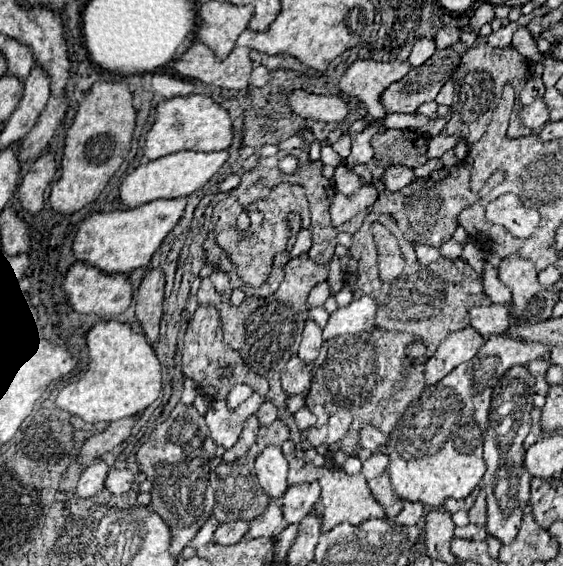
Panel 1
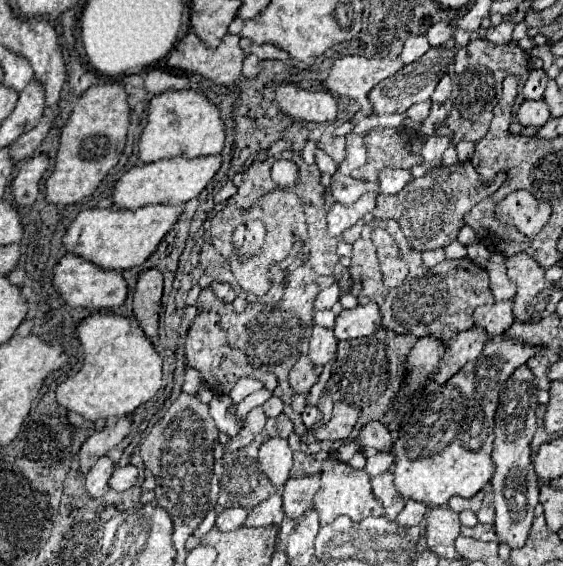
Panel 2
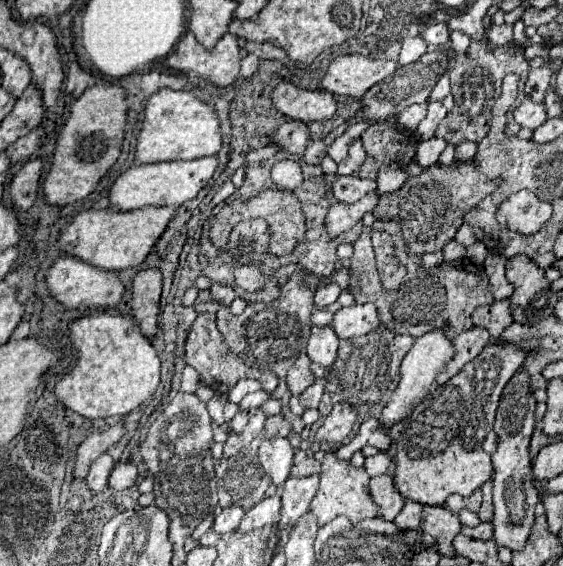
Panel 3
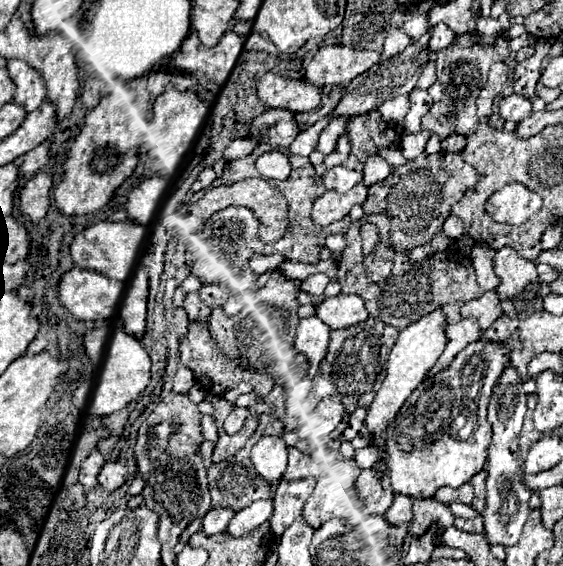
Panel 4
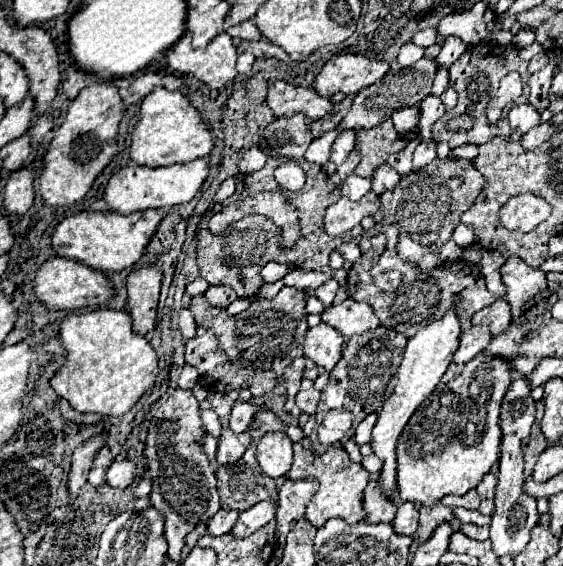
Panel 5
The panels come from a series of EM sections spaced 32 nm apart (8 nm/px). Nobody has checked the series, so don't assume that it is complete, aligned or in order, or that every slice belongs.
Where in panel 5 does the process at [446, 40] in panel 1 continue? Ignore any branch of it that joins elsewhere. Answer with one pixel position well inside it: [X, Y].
[427, 38]

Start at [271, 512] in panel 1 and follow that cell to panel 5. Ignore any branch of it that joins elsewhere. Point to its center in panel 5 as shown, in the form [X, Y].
[263, 513]

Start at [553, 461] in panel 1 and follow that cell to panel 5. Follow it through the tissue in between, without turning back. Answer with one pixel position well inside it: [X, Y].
[558, 458]

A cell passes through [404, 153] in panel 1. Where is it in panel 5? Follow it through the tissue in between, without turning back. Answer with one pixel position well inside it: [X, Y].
[375, 146]

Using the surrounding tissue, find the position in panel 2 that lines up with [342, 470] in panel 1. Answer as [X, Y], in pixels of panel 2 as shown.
[345, 466]

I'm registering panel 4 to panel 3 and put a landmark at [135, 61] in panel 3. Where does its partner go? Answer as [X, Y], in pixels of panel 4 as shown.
[144, 61]

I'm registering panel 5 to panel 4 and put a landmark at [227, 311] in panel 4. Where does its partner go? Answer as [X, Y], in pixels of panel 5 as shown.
[233, 310]

